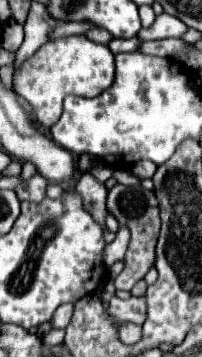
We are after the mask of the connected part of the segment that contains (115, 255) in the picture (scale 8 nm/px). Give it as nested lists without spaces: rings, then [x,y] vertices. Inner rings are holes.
[[[120,225],[118,233],[116,233],[116,239],[110,245],[106,245],[106,249],[104,249],[106,267],[110,267],[114,261],[118,261],[118,259],[122,259],[126,255],[128,241],[130,241],[130,231],[128,231],[128,227]]]

